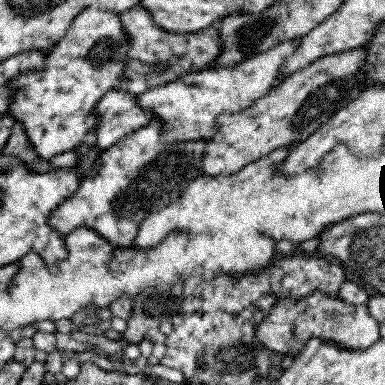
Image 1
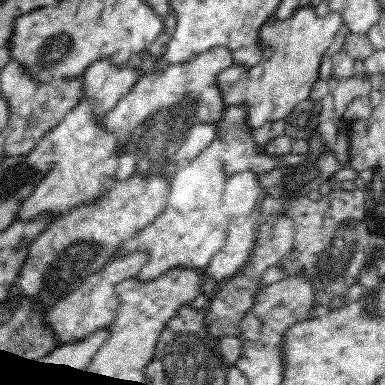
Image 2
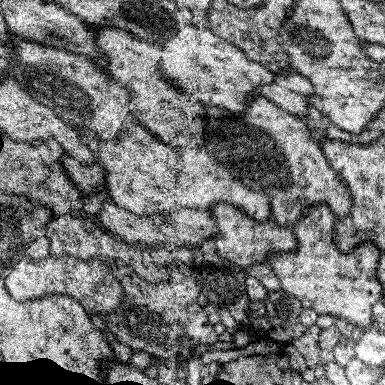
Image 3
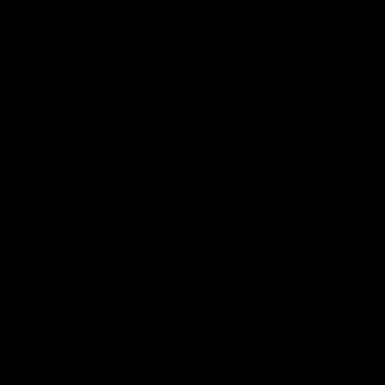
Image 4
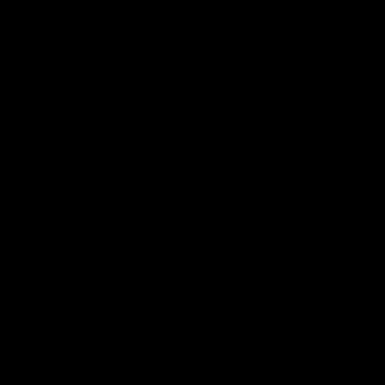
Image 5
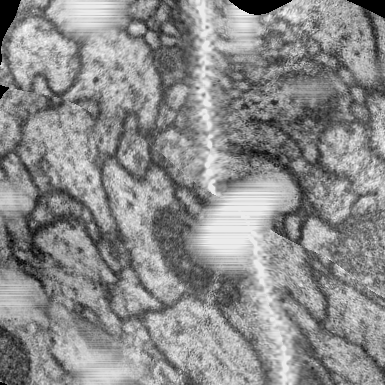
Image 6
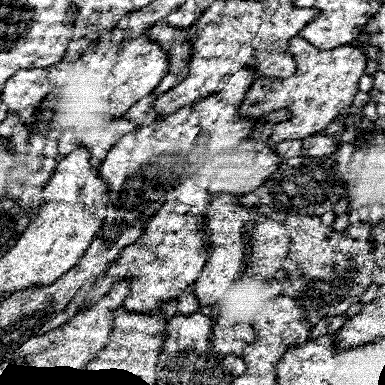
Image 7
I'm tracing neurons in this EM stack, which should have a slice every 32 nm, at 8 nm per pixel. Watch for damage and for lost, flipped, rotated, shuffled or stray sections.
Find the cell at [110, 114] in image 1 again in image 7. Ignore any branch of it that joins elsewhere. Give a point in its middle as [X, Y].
[99, 134]

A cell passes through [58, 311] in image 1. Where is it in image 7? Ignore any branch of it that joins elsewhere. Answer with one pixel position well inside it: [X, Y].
[327, 82]

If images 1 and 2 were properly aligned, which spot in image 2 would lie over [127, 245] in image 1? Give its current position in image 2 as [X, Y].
[221, 115]

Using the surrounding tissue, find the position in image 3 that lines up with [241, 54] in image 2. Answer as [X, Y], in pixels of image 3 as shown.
[350, 229]

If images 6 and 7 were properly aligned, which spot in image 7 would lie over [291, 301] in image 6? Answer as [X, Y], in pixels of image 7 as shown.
[131, 278]

